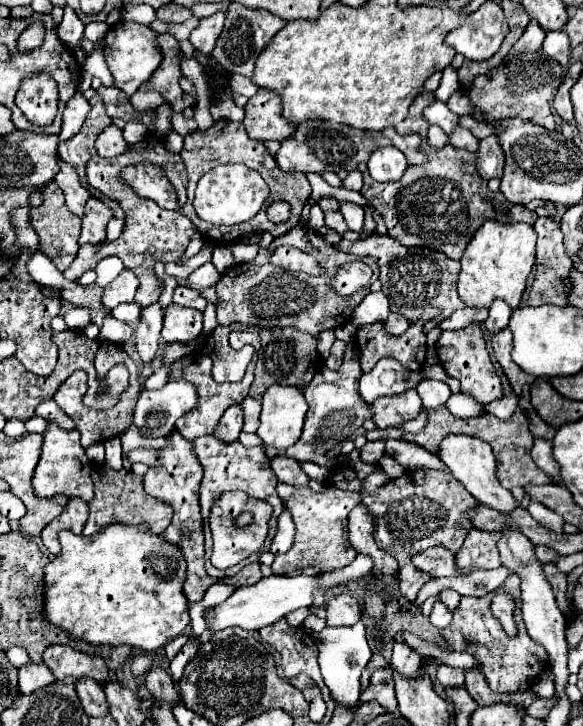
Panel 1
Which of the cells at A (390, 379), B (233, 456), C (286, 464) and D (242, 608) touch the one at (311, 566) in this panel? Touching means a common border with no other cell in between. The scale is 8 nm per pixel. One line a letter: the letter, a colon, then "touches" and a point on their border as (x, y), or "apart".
A: apart
B: touches (279, 496)
C: touches (292, 484)
D: touches (295, 575)

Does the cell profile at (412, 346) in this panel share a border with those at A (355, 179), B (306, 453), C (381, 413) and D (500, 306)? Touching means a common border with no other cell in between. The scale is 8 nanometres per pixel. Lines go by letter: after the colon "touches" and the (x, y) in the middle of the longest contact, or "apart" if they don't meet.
A: apart
B: touches (360, 357)
C: apart
D: apart

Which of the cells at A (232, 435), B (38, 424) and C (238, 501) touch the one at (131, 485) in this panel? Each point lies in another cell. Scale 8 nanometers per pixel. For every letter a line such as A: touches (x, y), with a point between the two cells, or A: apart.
A: apart
B: apart
C: apart

